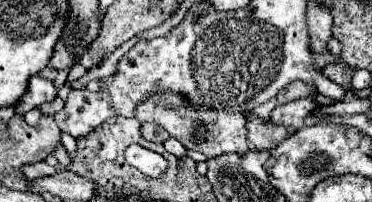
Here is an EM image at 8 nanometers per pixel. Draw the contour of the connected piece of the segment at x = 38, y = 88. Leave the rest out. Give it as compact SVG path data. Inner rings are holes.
M35 74L33 78L29 78L29 90L23 94L21 102L17 104L17 114L25 114L27 110L41 106L43 102L51 102L55 96L57 96L57 90L53 82Z

